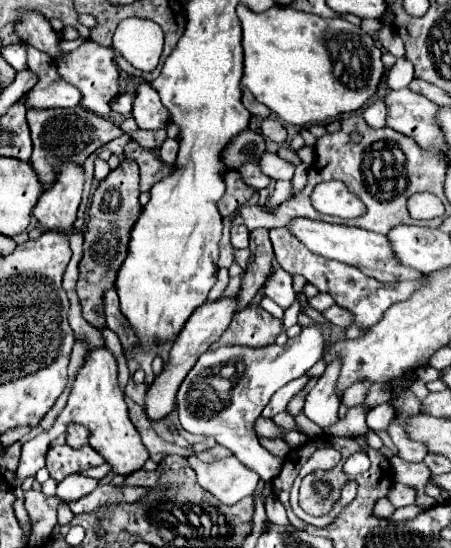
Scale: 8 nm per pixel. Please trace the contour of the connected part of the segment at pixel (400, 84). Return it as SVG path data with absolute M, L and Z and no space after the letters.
M398 58L398 62L388 72L388 88L398 90L406 88L414 80L414 68L408 58Z

